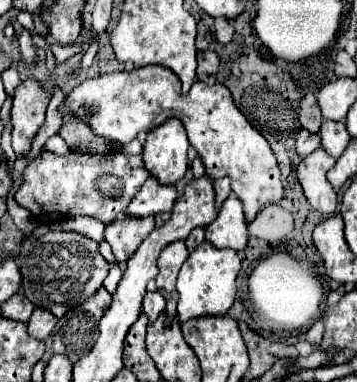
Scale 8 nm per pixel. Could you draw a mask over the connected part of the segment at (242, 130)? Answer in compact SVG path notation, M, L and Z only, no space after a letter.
M148 65L134 69L132 73L114 71L80 83L64 99L60 113L68 115L82 105L92 111L88 119L92 131L116 143L128 143L140 131L152 131L166 119L178 117L188 131L190 145L198 151L206 167L206 175L210 179L224 175L232 179L232 191L244 203L246 223L252 223L268 203L280 203L284 199L280 167L268 141L250 125L250 121L232 101L230 91L220 83L206 85L202 81L196 81L190 93L182 95L180 81L170 69Z

